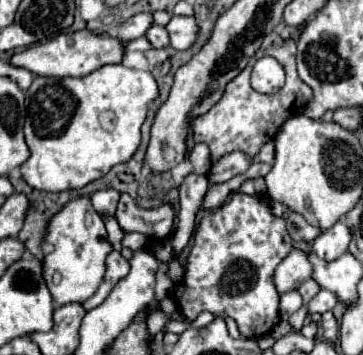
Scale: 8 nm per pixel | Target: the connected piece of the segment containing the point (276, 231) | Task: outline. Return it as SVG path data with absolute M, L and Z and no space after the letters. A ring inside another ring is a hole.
M233 194L215 212L201 218L193 234L191 252L183 262L185 274L179 282L181 288L173 288L171 298L177 304L179 314L183 314L189 322L193 322L203 310L209 310L215 316L233 318L243 338L263 336L269 332L269 326L279 324L279 294L273 282L273 270L291 252L291 248L293 240L285 230L285 220L271 214L267 194Z

